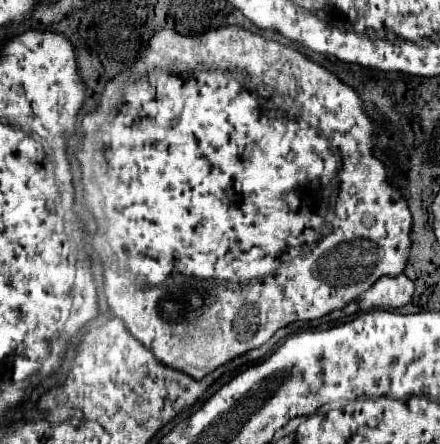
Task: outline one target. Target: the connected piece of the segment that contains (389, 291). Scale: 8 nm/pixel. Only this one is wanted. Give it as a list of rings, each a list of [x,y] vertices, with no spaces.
[[[404,274],[382,276],[372,284],[372,288],[368,288],[358,298],[358,306],[360,310],[372,310],[372,308],[394,310],[408,304],[412,294],[414,294],[414,282],[408,280]]]

